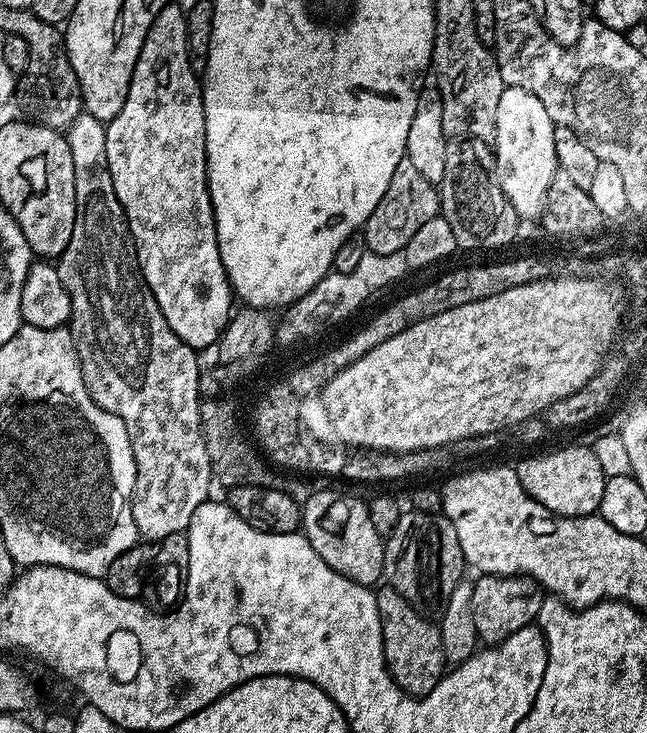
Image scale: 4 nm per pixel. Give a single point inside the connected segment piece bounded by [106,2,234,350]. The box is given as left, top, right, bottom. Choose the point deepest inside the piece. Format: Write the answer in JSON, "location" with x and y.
{"location":[156,145]}

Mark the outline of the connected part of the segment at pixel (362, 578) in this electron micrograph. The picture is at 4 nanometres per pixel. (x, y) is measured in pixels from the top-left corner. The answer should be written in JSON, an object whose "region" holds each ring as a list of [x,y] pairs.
{"region":[[[324,488],[313,491],[311,498],[302,505],[302,535],[314,546],[318,558],[326,562],[338,574],[350,578],[359,584],[376,586],[381,583],[384,574],[384,545],[385,537],[374,530],[374,522],[370,522],[367,503],[356,496],[351,496],[348,492],[335,492],[332,488]]]}

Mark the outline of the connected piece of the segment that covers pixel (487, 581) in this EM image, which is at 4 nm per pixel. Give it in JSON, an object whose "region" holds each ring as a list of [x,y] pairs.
{"region":[[[477,575],[472,585],[472,609],[479,643],[498,646],[503,640],[510,638],[510,634],[533,623],[540,615],[544,599],[545,589],[531,576]]]}

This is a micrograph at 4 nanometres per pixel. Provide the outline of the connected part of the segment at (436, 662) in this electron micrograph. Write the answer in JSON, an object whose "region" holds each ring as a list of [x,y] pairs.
{"region":[[[380,586],[375,589],[375,594],[378,614],[382,622],[384,657],[388,663],[389,674],[394,678],[397,686],[404,692],[410,693],[411,696],[421,697],[428,695],[428,693],[436,689],[438,682],[444,677],[446,671],[446,661],[444,659],[444,651],[442,650],[439,623],[433,622],[418,610],[414,610],[414,606],[410,606],[406,602],[406,598],[402,598],[402,594],[398,594],[398,590],[394,590],[389,586]]]}

